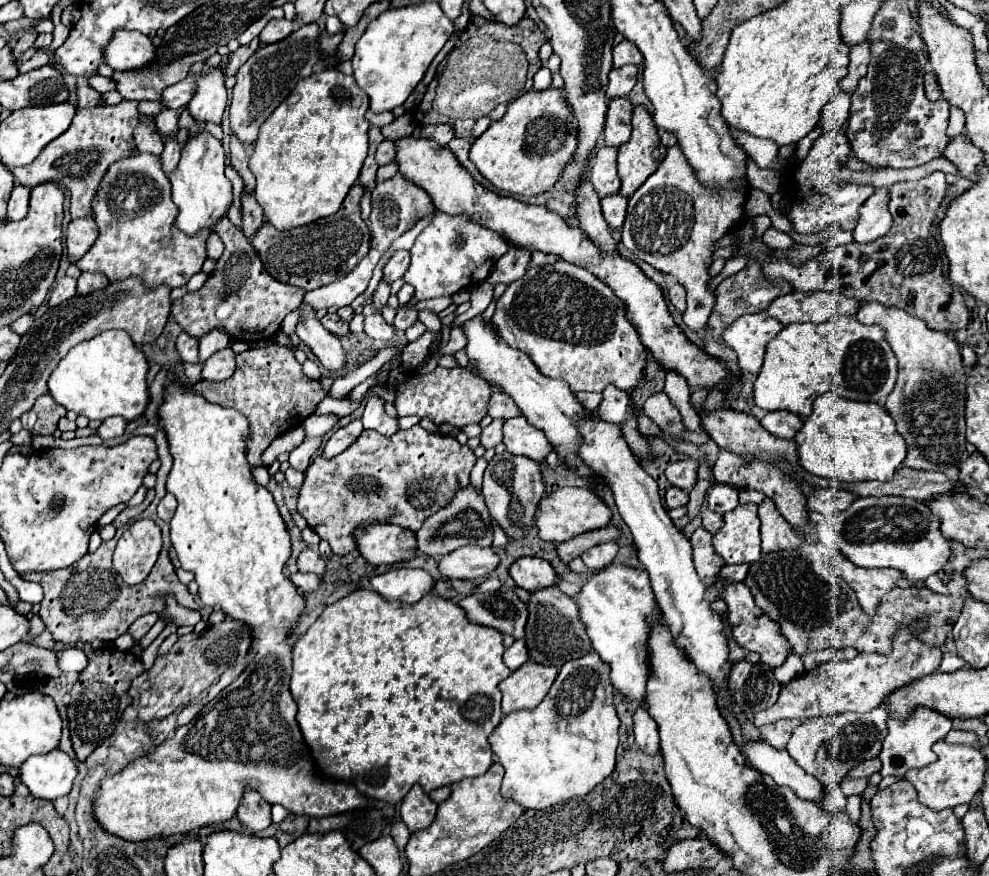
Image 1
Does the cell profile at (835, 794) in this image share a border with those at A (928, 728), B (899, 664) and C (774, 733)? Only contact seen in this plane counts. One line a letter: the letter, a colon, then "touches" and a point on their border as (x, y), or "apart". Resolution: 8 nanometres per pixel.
A: touches (885, 737)
B: touches (843, 713)
C: touches (791, 734)

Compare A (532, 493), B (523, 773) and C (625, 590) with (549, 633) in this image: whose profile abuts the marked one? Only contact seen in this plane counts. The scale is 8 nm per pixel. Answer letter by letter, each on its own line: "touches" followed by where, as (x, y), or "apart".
A: apart
B: touches (576, 658)
C: touches (583, 626)

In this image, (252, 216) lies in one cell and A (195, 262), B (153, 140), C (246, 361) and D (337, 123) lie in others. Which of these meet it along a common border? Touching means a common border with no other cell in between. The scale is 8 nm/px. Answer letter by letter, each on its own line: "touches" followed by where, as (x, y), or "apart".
A: apart
B: apart
C: apart
D: touches (261, 207)

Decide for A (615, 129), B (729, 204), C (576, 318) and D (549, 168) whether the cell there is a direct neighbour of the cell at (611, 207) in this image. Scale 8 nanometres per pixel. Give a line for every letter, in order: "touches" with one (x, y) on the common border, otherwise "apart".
A: apart
B: touches (626, 212)
C: apart
D: apart

